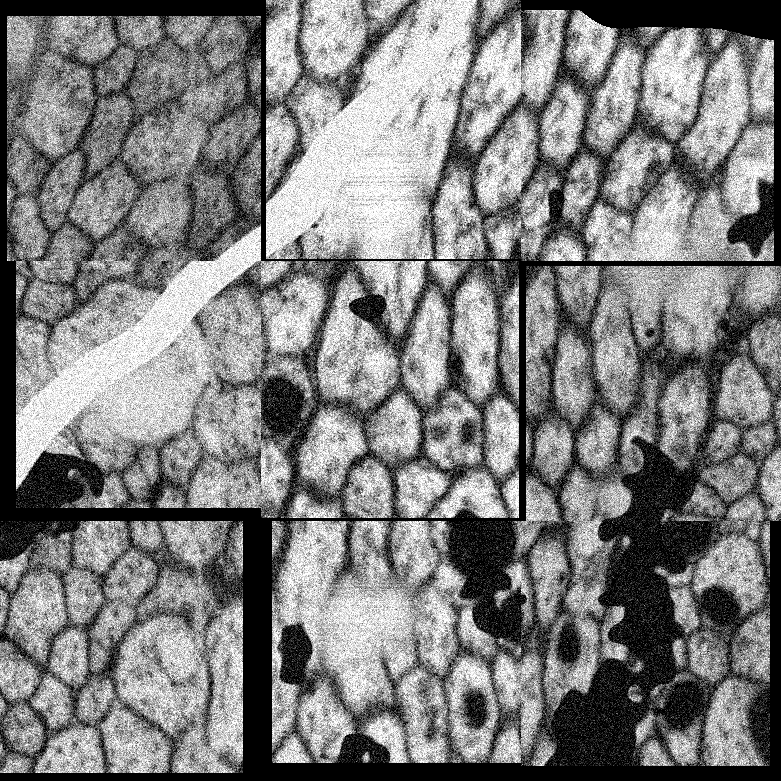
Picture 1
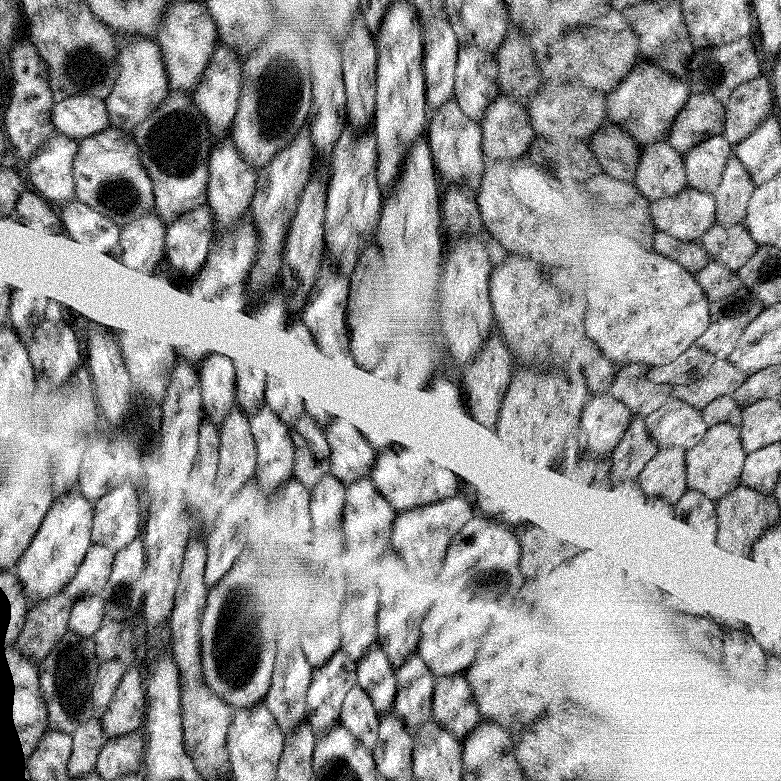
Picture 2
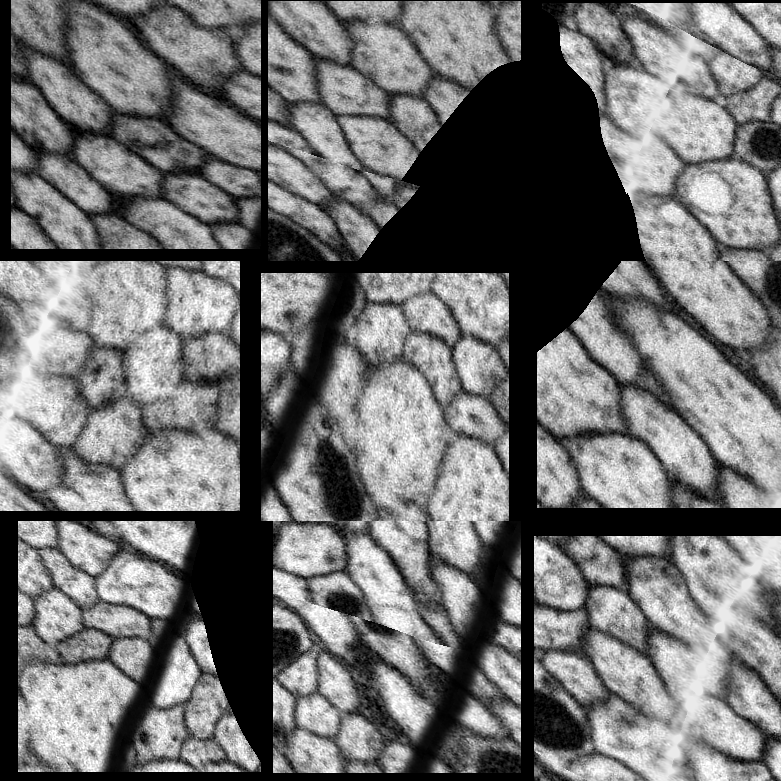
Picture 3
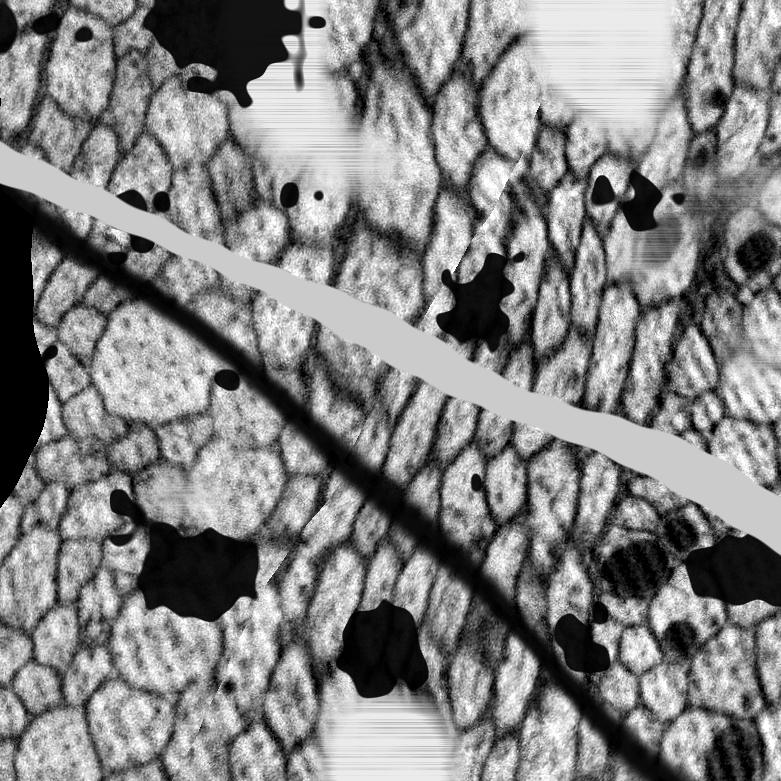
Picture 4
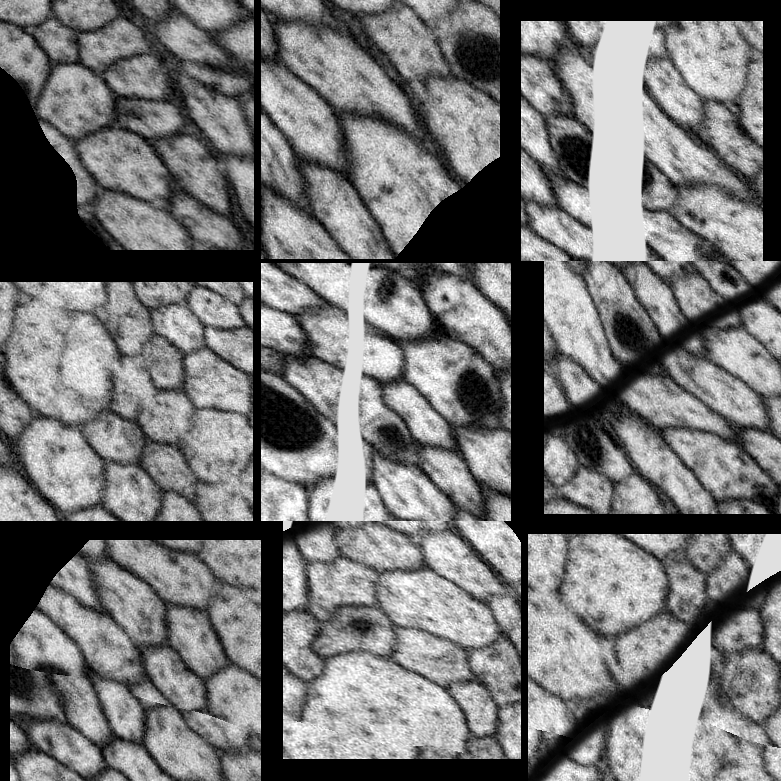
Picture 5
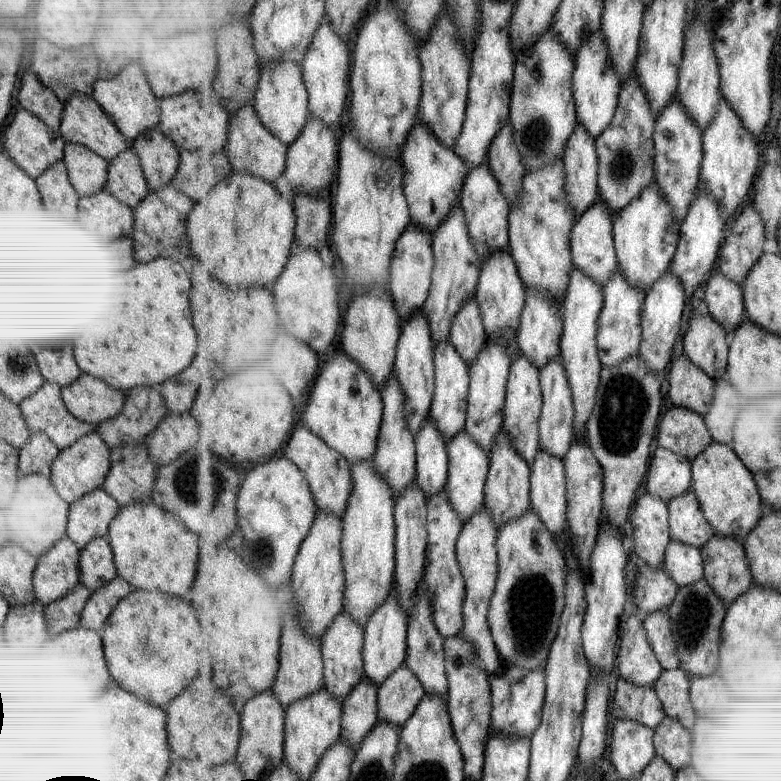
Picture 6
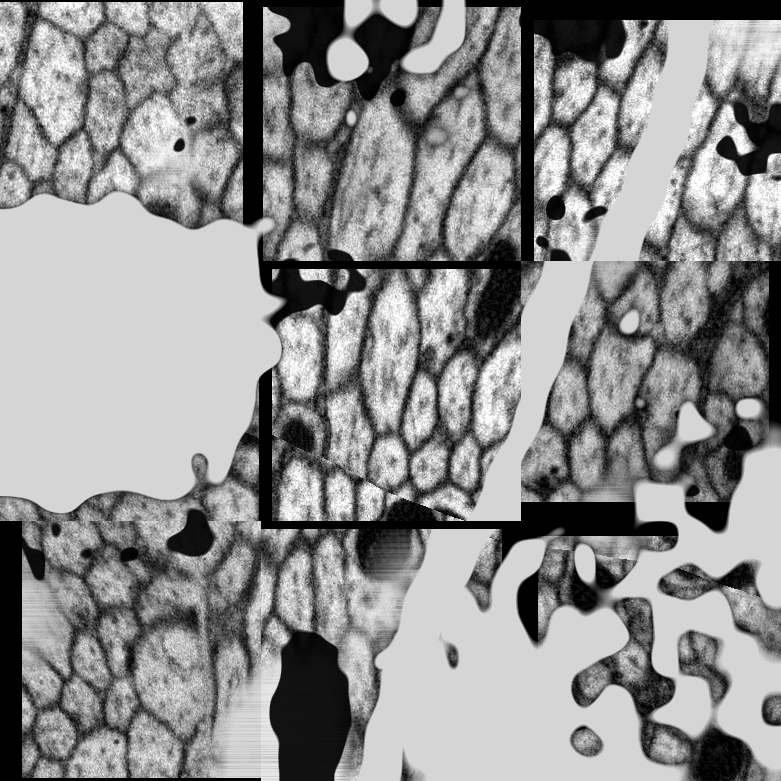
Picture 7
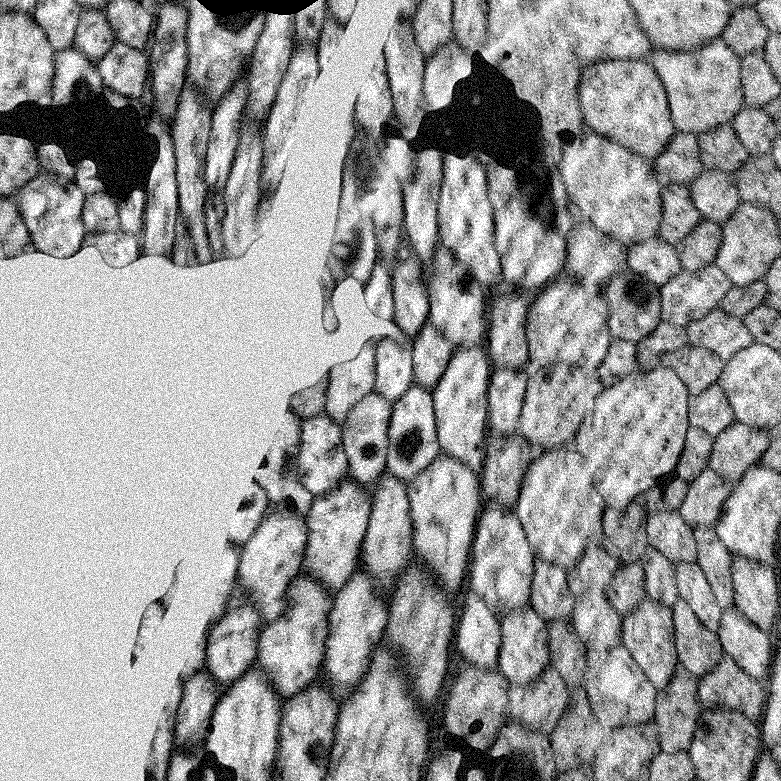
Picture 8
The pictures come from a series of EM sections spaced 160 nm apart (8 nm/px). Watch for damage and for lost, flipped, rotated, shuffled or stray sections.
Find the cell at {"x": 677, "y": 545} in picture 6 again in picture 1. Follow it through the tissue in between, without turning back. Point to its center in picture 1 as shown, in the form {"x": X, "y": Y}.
{"x": 681, "y": 612}

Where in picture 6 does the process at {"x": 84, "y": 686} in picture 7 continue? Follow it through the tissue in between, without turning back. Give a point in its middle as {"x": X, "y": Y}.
{"x": 63, "y": 614}

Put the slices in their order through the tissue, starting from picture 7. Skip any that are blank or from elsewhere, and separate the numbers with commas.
7, 1, 4, 3, 8, 5, 2, 6

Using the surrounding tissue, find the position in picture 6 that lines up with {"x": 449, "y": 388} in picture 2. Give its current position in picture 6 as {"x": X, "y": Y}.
{"x": 333, "y": 396}

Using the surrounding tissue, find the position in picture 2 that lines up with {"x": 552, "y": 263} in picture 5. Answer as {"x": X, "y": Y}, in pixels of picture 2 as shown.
{"x": 239, "y": 771}

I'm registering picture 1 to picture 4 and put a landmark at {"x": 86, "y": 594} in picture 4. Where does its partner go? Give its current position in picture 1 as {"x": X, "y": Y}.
{"x": 94, "y": 607}

